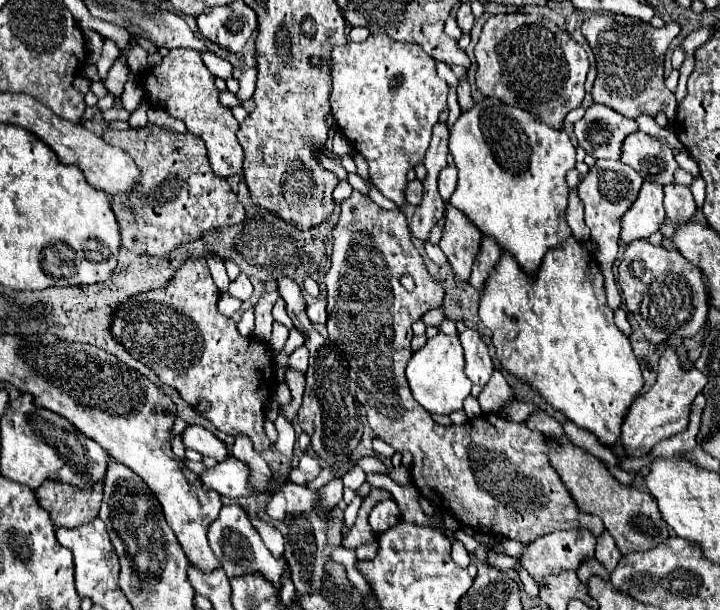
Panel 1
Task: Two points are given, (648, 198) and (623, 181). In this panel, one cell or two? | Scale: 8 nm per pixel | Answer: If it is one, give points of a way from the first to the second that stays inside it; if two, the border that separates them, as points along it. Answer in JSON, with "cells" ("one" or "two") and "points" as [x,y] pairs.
{"cells":"two","points":[[619,241],[622,218],[624,214],[628,213],[634,202],[636,202],[636,198],[638,198],[638,194],[642,189],[643,181]]}

